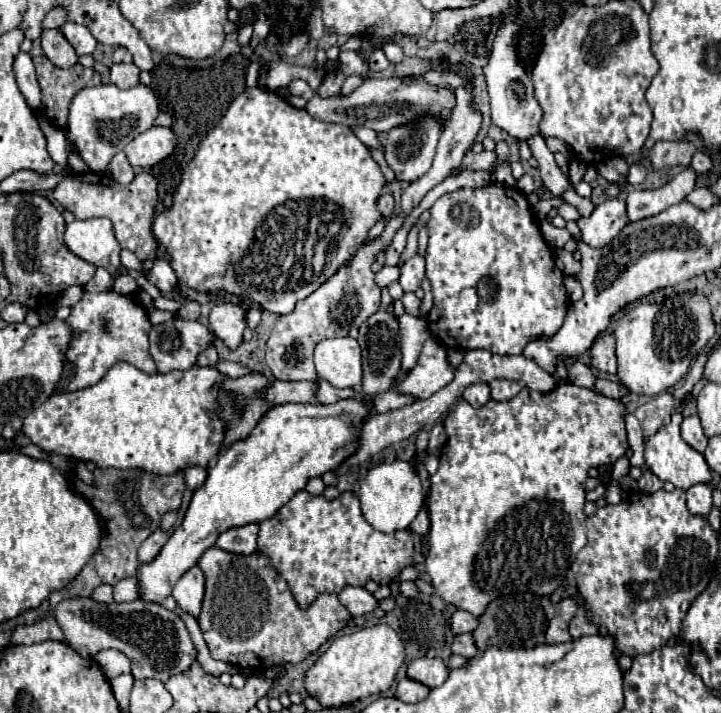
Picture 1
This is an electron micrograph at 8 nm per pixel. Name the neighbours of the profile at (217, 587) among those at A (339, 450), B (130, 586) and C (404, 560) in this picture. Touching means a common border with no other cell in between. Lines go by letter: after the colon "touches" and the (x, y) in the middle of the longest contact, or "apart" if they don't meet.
A: touches (203, 553)
B: apart
C: touches (288, 584)

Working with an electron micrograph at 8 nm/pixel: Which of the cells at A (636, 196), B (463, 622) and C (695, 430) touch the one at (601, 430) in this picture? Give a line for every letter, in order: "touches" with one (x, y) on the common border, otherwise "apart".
A: apart
B: touches (467, 611)
C: apart

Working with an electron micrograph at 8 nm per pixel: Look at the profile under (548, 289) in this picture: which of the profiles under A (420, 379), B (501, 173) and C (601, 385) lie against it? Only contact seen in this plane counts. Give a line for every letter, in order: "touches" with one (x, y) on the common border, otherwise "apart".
A: touches (438, 341)
B: touches (502, 186)
C: apart

